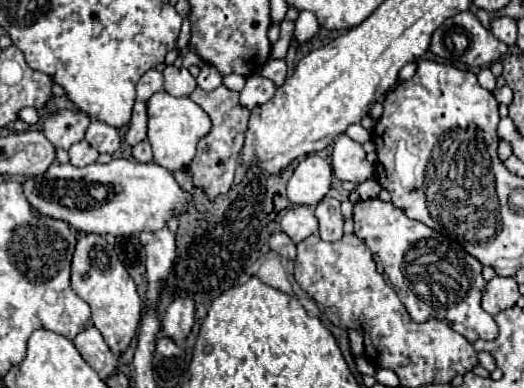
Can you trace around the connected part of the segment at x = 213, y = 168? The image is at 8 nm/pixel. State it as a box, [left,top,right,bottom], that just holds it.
[189,85,249,199]

